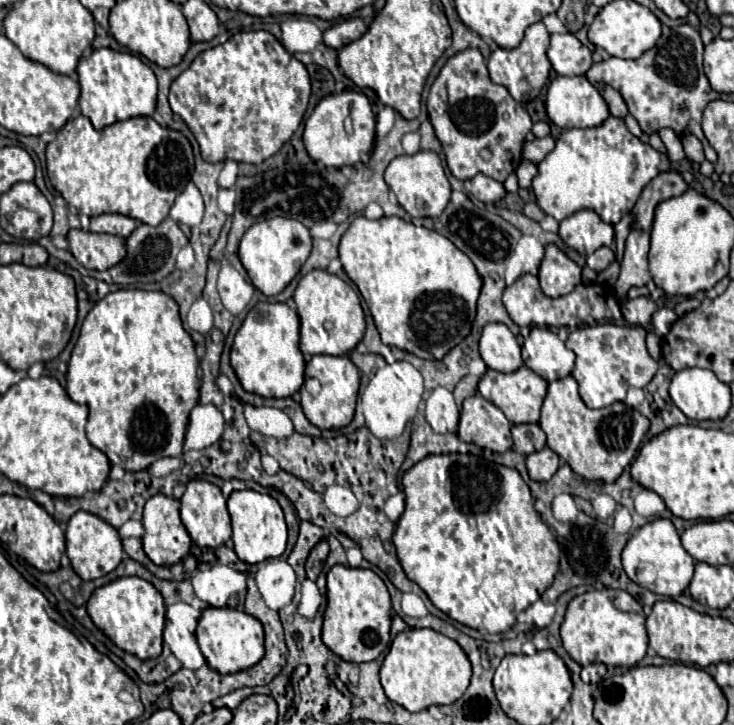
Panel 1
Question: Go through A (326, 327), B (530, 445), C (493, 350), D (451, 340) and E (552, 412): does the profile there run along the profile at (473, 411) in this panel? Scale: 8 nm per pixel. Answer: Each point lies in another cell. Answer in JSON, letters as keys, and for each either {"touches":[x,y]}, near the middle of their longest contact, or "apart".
{"A":"apart","B":{"touches":[511,436]},"C":"apart","D":"apart","E":"apart"}

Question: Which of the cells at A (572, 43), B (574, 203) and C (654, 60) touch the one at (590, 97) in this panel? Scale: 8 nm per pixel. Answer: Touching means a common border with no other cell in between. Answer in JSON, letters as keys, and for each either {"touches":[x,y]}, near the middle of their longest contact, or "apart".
{"A":{"touches":[569,76]},"B":{"touches":[590,126]},"C":{"touches":[589,80]}}

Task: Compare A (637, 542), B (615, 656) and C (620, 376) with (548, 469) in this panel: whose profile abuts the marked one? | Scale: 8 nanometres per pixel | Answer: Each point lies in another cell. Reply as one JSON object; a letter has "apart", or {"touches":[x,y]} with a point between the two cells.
{"A":"apart","B":"apart","C":"apart"}

